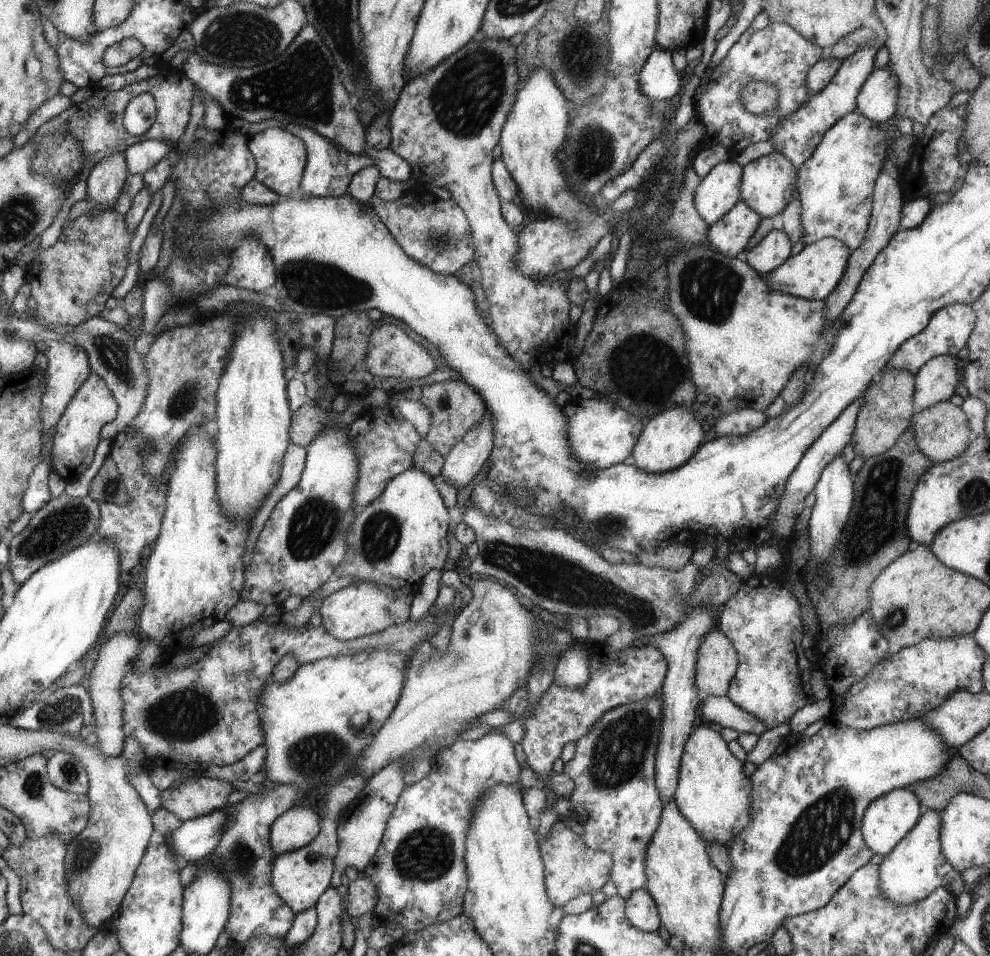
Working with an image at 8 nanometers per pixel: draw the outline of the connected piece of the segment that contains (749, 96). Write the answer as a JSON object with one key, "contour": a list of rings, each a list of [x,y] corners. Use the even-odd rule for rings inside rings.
{"contour":[[[751,80],[741,89],[744,108],[753,115],[769,115],[775,111],[778,91],[767,82]]]}

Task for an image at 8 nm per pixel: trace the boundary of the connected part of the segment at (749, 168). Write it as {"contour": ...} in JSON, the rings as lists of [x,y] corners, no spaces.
{"contour":[[[781,152],[772,153],[753,160],[743,166],[741,201],[754,208],[762,217],[770,218],[782,211],[794,198],[797,184],[796,166]]]}

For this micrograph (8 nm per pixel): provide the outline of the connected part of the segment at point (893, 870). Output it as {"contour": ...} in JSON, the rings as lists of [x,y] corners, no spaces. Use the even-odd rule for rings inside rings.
{"contour":[[[928,809],[918,819],[917,826],[879,864],[880,888],[883,895],[896,905],[917,903],[932,895],[938,887],[948,888],[954,896],[968,889],[961,873],[946,860],[942,850],[942,822],[941,811]]]}

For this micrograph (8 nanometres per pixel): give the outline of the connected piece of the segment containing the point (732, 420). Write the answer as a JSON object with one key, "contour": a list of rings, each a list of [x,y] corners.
{"contour":[[[752,407],[738,409],[716,418],[715,430],[718,436],[746,436],[760,428],[768,419],[764,411],[757,411]]]}

